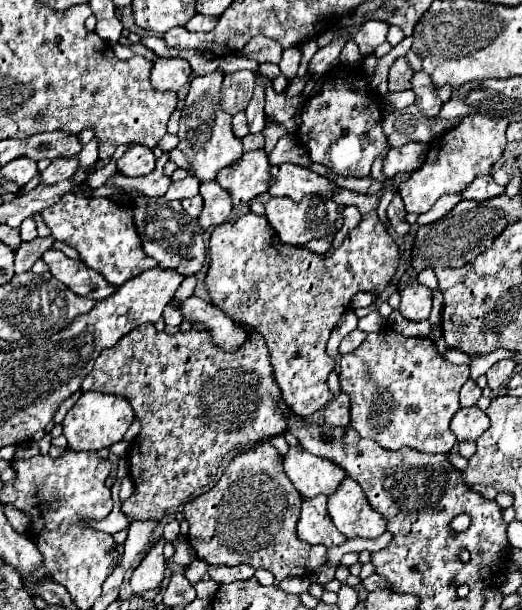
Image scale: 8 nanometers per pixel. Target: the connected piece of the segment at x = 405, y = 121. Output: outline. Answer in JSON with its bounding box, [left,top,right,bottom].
[382,105,444,147]

